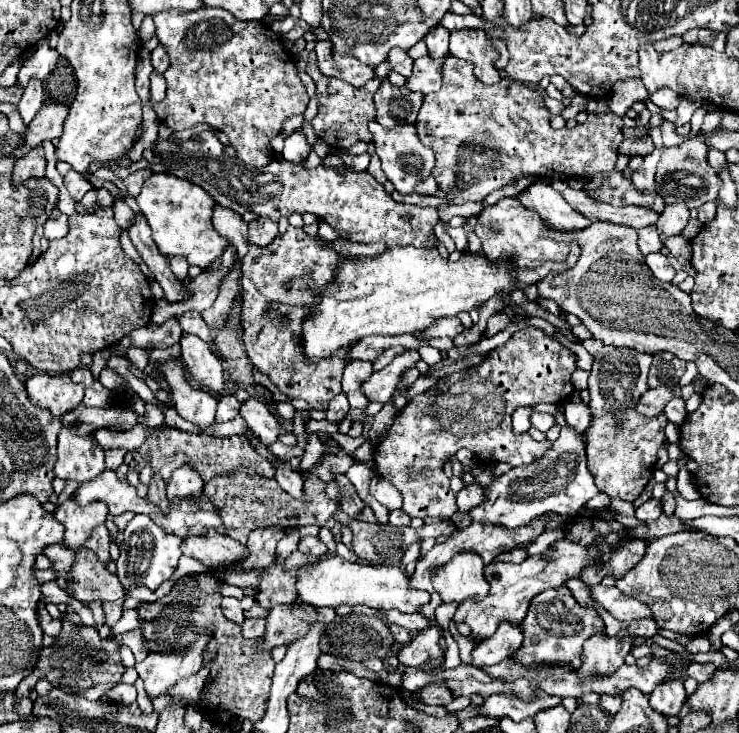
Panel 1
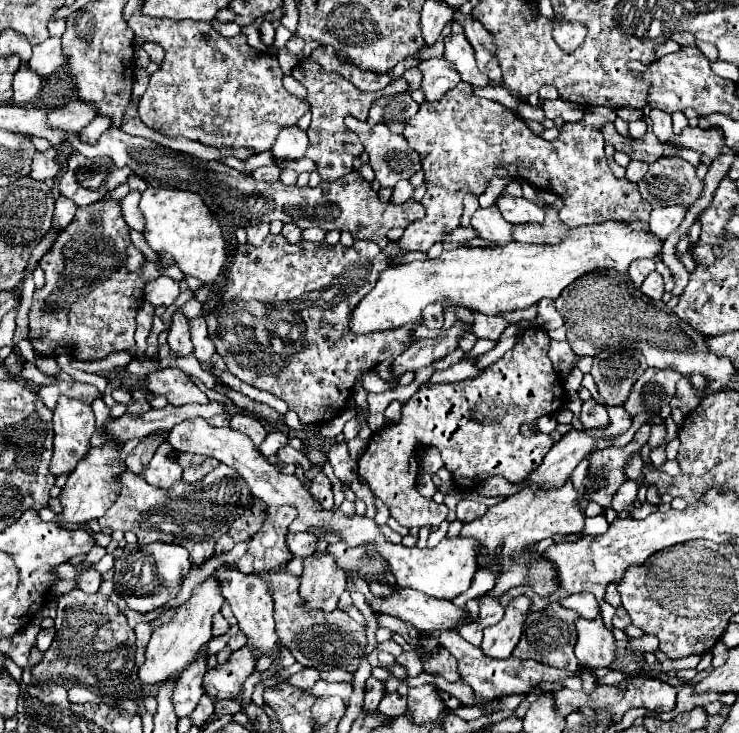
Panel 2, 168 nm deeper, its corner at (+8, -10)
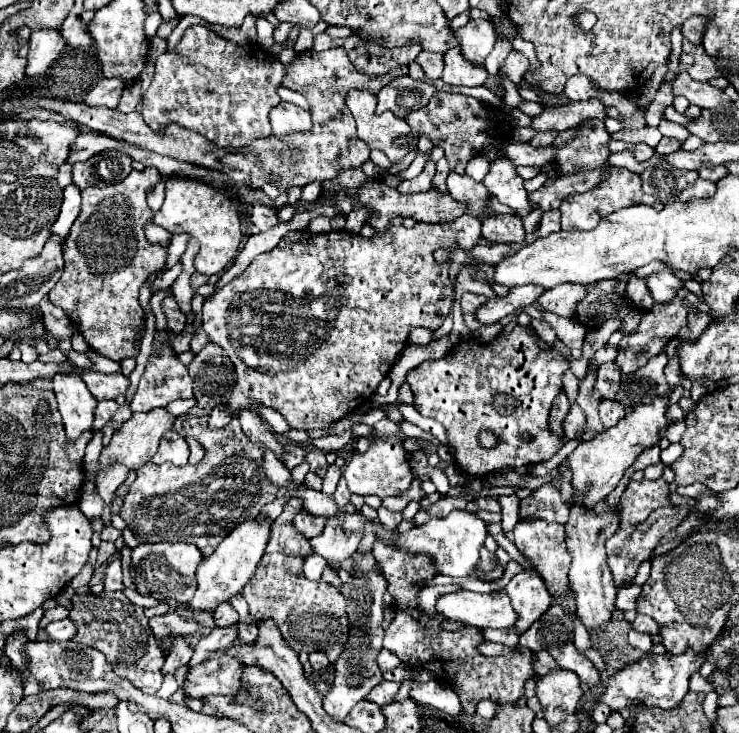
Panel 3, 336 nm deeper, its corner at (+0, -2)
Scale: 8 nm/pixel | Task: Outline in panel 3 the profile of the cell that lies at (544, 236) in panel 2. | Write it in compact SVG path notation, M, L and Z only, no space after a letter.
M505 214L505 216L497 216L497 218L489 218L482 222L481 236L493 242L515 242L515 244L523 244L525 242L525 228L523 228L523 220L517 218L515 214Z

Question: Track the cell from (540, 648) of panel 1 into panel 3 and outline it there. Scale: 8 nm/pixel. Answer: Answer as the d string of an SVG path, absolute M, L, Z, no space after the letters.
M553 604L537 622L533 622L533 624L529 626L529 630L527 630L525 634L521 634L519 646L521 646L521 648L529 648L531 652L547 650L547 652L557 660L557 664L559 664L561 668L575 672L575 674L581 678L581 682L585 682L585 684L589 684L589 686L593 688L595 684L599 684L601 676L599 676L599 672L593 668L593 664L591 664L581 652L575 650L575 646L573 646L573 622L575 622L575 612L567 612L563 606Z

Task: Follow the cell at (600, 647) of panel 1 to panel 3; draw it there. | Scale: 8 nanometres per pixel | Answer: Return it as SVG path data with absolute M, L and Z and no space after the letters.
M573 506L573 518L569 518L569 542L567 550L573 558L571 570L569 570L569 582L573 582L575 590L575 604L577 604L577 616L583 622L583 626L593 632L597 628L603 628L611 622L611 614L615 610L617 600L617 586L613 582L613 576L609 574L607 566L607 552L605 552L605 540L619 528L619 514L617 508L611 508L603 516L595 516L593 510L581 510L581 506Z

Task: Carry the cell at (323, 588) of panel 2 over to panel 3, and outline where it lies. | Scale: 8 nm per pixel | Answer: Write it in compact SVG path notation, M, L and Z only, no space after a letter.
M327 522L323 532L309 540L315 554L323 556L331 564L341 564L343 560L351 558L359 546L361 534L347 536L341 530L341 522Z

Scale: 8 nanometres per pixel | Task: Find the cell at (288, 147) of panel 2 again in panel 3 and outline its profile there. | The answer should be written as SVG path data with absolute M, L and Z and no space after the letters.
M289 102L277 104L271 110L269 118L271 118L273 134L279 138L311 130L311 114L307 110L295 106L295 104L289 104Z

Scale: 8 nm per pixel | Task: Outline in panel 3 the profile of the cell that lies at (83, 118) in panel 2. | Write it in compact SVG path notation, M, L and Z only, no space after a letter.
M103 78L95 88L91 88L87 94L85 94L85 104L87 106L105 106L105 108L115 108L119 98L121 98L121 92L123 92L125 84L119 80L119 78Z

